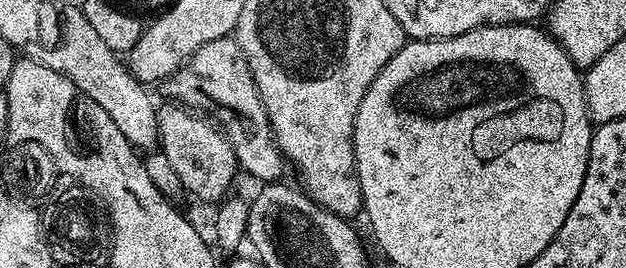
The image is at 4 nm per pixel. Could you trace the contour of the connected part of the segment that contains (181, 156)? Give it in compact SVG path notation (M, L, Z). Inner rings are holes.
M180 103L160 105L158 107L159 148L177 172L177 180L181 180L183 190L203 202L218 204L232 193L231 185L237 175L235 150L231 141L223 135L223 131L202 113L192 110Z

